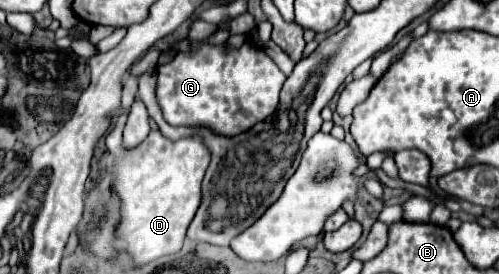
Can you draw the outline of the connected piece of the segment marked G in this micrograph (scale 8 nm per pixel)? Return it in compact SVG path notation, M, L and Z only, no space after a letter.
M244 43L238 51L226 51L224 45L220 47L202 45L196 53L190 53L190 55L178 53L172 63L158 67L158 83L162 85L156 89L156 95L160 99L164 119L170 125L208 127L218 135L232 137L232 135L244 133L246 129L250 129L258 121L264 121L276 111L278 95L280 95L284 81L286 81L286 75L276 67L276 63L270 57L266 57L262 49L250 47L248 43Z

